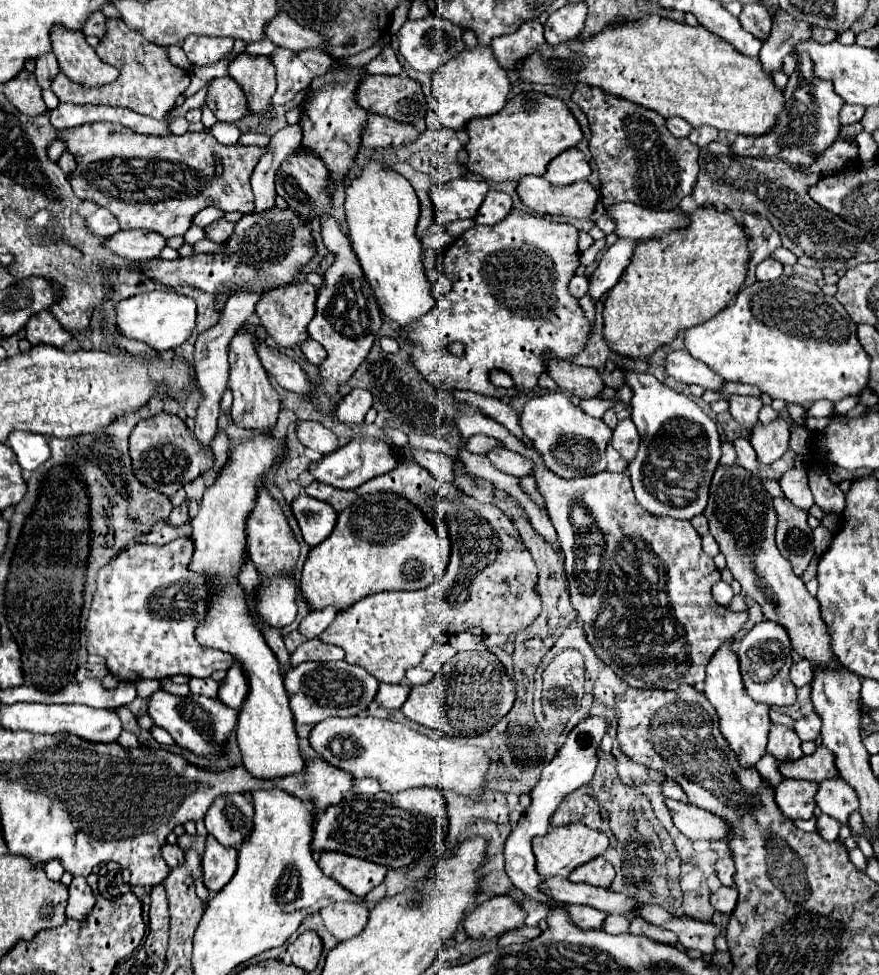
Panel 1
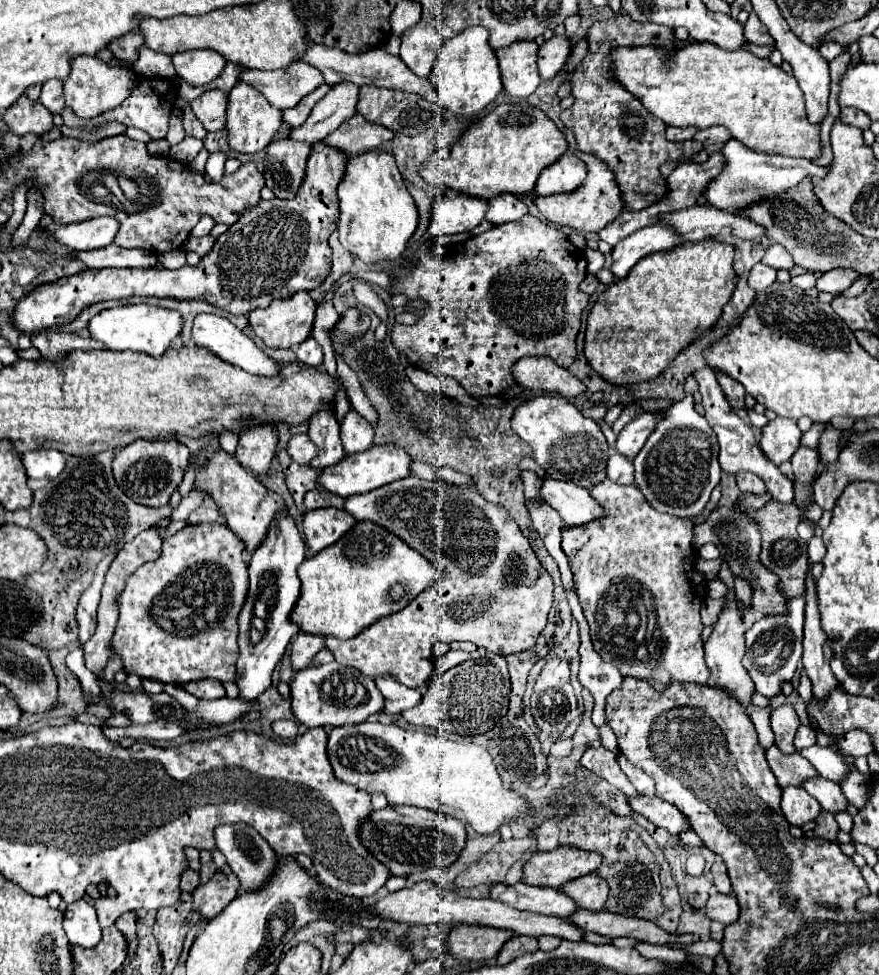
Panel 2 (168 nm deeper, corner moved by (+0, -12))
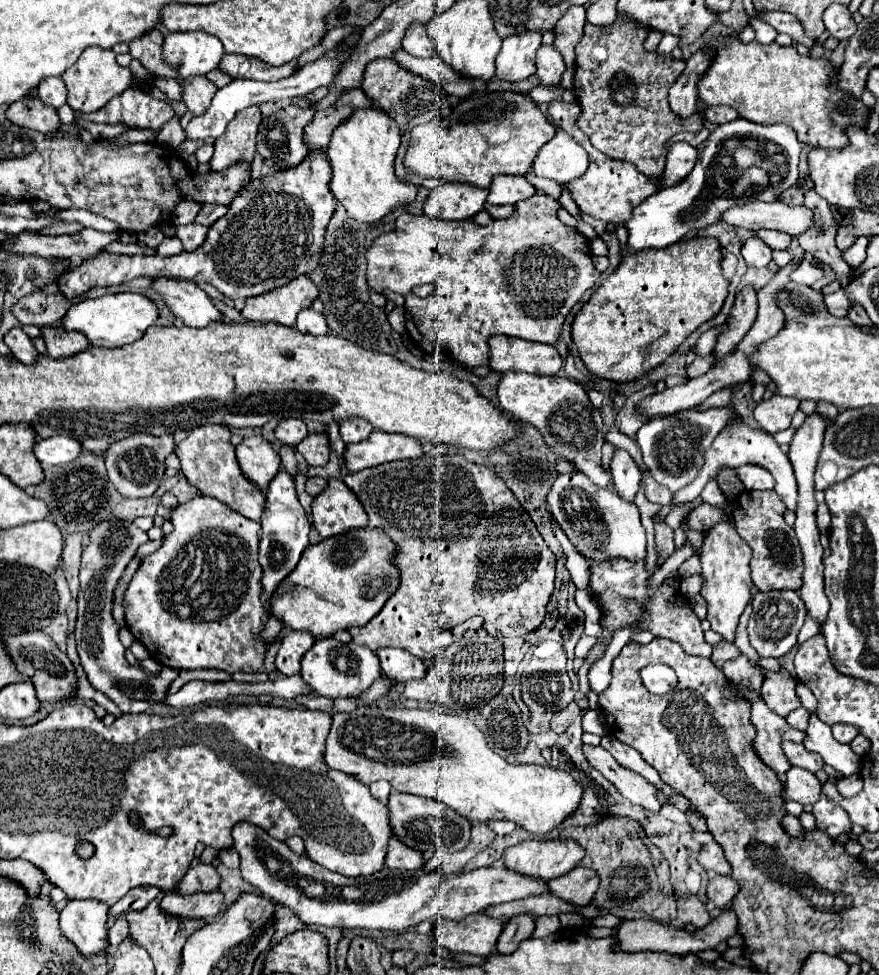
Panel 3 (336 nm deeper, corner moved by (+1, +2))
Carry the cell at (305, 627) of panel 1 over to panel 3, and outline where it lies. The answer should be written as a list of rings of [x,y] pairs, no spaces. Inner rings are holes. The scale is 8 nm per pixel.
[[[289,630],[281,640],[281,648],[277,652],[275,666],[283,676],[299,674],[299,660],[301,656],[315,644],[315,638],[309,632],[293,632]]]

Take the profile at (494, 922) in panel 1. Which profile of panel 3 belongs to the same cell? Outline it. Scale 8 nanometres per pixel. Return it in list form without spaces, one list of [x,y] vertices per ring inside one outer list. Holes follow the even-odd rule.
[[[483,912],[465,916],[465,920],[439,920],[435,938],[451,952],[469,952],[481,958],[491,956],[497,938],[503,930],[503,920],[485,916]]]

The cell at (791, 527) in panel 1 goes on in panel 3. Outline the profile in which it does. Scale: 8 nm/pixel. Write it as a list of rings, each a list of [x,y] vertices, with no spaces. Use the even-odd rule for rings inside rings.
[[[745,490],[741,492],[733,504],[733,516],[739,536],[749,544],[751,556],[751,578],[759,592],[769,590],[799,590],[801,588],[801,550],[797,544],[797,534],[783,520],[785,504],[777,496],[775,490]]]

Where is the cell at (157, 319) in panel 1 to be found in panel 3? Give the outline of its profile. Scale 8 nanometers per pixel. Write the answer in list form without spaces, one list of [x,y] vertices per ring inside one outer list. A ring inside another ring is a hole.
[[[121,292],[121,294],[105,294],[101,298],[83,300],[75,304],[65,314],[63,328],[83,332],[93,346],[115,348],[139,340],[147,328],[157,324],[157,318],[159,318],[159,308],[151,298],[137,292]]]

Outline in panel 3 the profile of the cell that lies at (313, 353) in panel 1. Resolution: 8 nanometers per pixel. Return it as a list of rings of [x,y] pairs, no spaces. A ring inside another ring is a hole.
[[[307,308],[303,310],[299,316],[297,316],[297,322],[295,322],[295,328],[303,334],[313,334],[313,336],[323,336],[329,332],[327,328],[327,322],[325,322],[325,316]]]

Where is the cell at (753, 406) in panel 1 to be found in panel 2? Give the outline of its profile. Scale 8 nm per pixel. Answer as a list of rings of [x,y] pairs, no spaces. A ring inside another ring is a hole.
[[[714,370],[716,374],[716,380],[718,384],[722,386],[728,402],[732,408],[744,408],[744,396],[746,396],[746,390],[744,386],[740,386],[734,378],[730,378],[726,372],[720,372],[720,370]]]

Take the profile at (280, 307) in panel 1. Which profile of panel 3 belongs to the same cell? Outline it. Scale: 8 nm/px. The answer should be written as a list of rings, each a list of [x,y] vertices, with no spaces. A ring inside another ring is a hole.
[[[297,276],[287,286],[275,288],[267,294],[247,298],[241,314],[257,324],[283,324],[293,326],[297,314],[313,304],[317,298],[317,286],[309,276]]]

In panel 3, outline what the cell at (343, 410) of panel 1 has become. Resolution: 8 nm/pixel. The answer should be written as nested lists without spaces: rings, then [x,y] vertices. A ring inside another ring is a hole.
[[[343,420],[341,424],[341,438],[345,444],[367,440],[373,432],[373,426],[367,420]]]

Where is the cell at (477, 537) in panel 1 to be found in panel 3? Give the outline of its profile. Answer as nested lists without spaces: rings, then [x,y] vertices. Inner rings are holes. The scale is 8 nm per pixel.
[[[423,456],[347,474],[343,482],[355,492],[369,514],[369,526],[383,528],[401,552],[395,558],[401,568],[399,590],[369,624],[361,630],[349,630],[355,644],[367,646],[373,652],[385,646],[401,648],[427,662],[453,642],[453,639],[439,639],[439,632],[451,628],[451,616],[445,616],[451,612],[455,626],[473,616],[481,616],[489,636],[525,636],[543,624],[545,608],[553,594],[555,556],[513,492],[487,466],[471,464],[461,456]],[[503,510],[507,510],[505,516],[501,514]]]

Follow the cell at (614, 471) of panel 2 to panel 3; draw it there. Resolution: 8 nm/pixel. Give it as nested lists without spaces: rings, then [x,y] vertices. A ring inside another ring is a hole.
[[[617,448],[611,460],[611,474],[613,474],[613,482],[615,482],[615,492],[627,500],[633,502],[637,490],[639,490],[639,480],[641,480],[641,472],[637,462],[633,460],[633,456],[623,450]]]

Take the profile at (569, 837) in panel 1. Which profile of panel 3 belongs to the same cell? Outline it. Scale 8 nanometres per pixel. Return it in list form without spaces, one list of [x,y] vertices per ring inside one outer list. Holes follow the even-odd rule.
[[[525,840],[507,848],[503,860],[505,866],[513,872],[535,876],[541,880],[551,880],[573,870],[585,850],[575,840]]]

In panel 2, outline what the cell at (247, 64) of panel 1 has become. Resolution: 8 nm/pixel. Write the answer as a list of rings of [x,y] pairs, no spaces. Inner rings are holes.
[[[238,82],[232,92],[228,94],[228,108],[226,108],[226,132],[228,132],[228,146],[240,154],[256,154],[272,142],[278,126],[282,124],[282,112],[266,102],[258,90]]]

